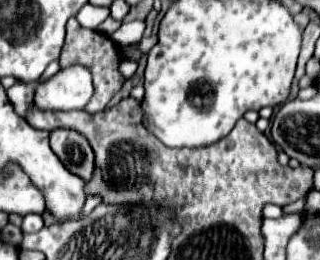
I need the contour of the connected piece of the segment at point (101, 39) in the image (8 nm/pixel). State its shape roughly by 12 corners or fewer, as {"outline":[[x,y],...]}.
{"outline":[[74,17],[66,27],[60,65],[94,75],[86,111],[102,111],[120,91],[122,53]]}

